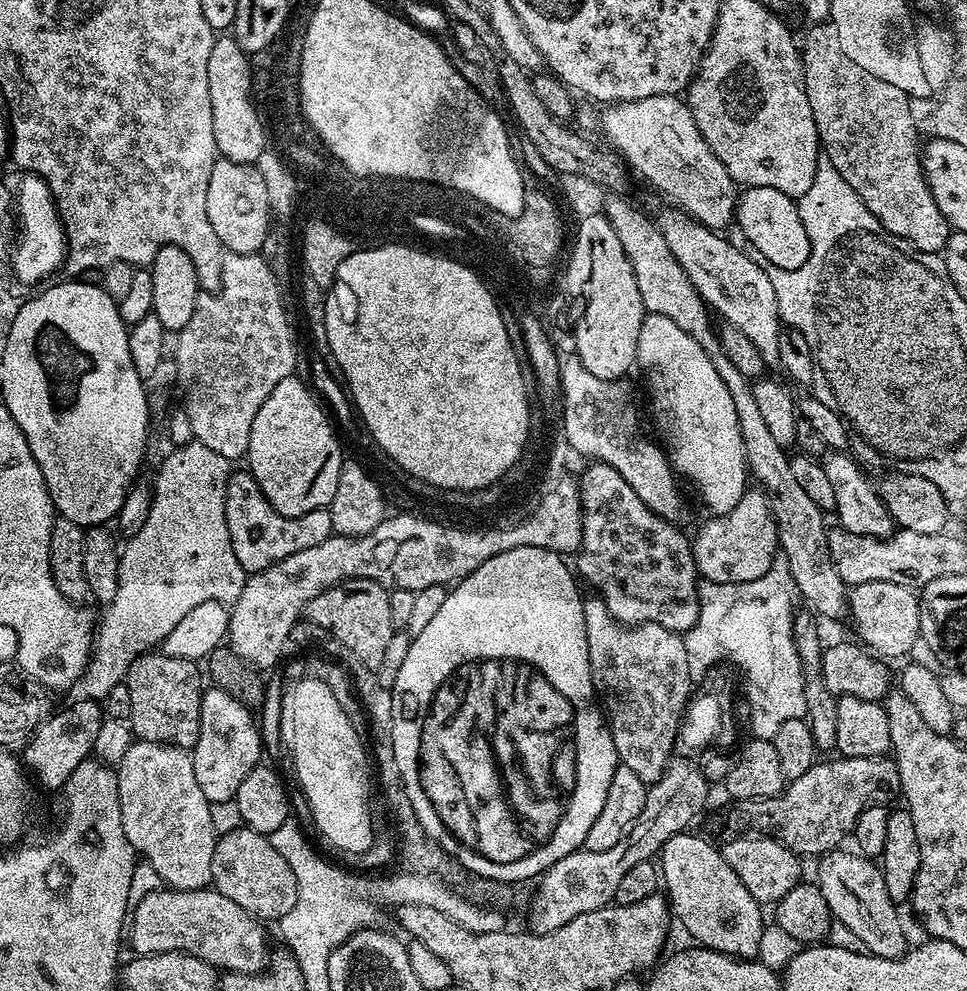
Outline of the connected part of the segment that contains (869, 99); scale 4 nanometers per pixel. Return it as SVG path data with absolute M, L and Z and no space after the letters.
M820 22L812 26L808 37L802 40L802 59L806 98L810 98L810 110L814 114L827 163L838 170L842 178L846 178L846 182L858 194L858 198L862 198L870 214L879 218L882 226L890 230L890 234L910 242L923 252L943 253L950 235L950 225L942 210L938 210L938 202L934 202L934 194L924 176L922 139L916 133L916 120L908 105L911 104L909 97L849 58L835 28L827 23Z

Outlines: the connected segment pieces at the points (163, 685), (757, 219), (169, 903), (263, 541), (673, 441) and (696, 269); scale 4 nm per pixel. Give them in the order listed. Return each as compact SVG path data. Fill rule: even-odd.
M163 654L152 655L137 655L128 666L126 683L130 690L132 709L127 719L130 721L131 735L137 740L190 750L198 742L200 710L196 706L180 708L184 704L184 696L180 693L181 661Z
M770 186L761 188L745 187L736 201L735 223L740 223L744 236L757 248L764 252L768 248L780 248L777 263L782 266L799 266L808 258L812 248L806 230L802 226L802 218L797 201L793 197L782 194L782 190L774 190Z
M160 886L157 892L148 892L140 901L135 901L130 912L130 927L126 932L126 940L136 944L136 952L142 956L158 954L159 952L185 952L199 960L205 960L217 970L230 972L259 972L260 964L269 959L270 947L264 937L265 925L257 917L251 916L238 902L230 902L215 887L209 886L190 890L189 892L177 892L175 888Z
M247 470L233 471L229 475L228 485L224 488L224 509L232 549L248 574L263 572L271 564L290 558L290 554L310 550L310 546L318 546L334 535L332 513L328 508L310 510L308 514L301 516L278 514L262 494L256 479Z
M650 312L645 315L642 330L638 330L636 364L648 379L652 408L660 428L659 439L666 449L669 464L683 479L685 476L696 487L709 513L723 514L734 510L734 506L742 502L745 492L749 491L750 471L744 453L742 430L738 426L738 413L734 410L734 398L730 398L726 382L722 382L718 370L714 370L711 356L702 350L700 343L685 328L678 326L678 322L670 322L670 318L662 318L662 314Z
M671 206L658 219L660 233L666 238L666 244L674 254L676 261L686 270L690 282L700 291L700 296L705 304L716 308L728 319L727 323L731 327L737 328L743 336L756 347L762 354L765 365L776 366L780 362L780 334L782 331L782 321L778 302L776 301L776 291L770 282L767 271L759 268L750 257L744 252L739 252L728 240L723 240L719 231L708 228L705 224L692 218L679 207Z

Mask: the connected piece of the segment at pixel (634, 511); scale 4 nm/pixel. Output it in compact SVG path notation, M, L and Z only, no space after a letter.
M599 462L589 463L589 468L578 476L580 490L580 505L582 506L582 538L583 551L588 551L598 563L604 567L604 572L612 580L617 580L624 587L628 596L641 600L644 604L653 604L656 608L666 611L658 616L659 623L673 632L687 633L688 629L696 625L700 613L698 599L698 573L696 563L692 557L692 546L689 537L684 537L676 529L677 525L671 520L664 520L630 486L618 470L608 464Z

